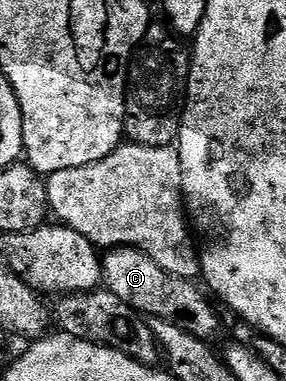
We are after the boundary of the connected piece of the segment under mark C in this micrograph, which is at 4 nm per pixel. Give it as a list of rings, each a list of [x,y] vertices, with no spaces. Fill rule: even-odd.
[[[136,248],[110,249],[104,255],[102,261],[106,289],[116,294],[127,305],[133,306],[144,317],[173,322],[173,326],[181,326],[181,330],[185,330],[189,334],[208,342],[214,341],[213,338],[218,334],[219,328],[221,332],[220,313],[218,311],[215,313],[216,305],[214,303],[211,305],[207,301],[208,293],[198,283],[182,280],[165,270],[161,270],[161,266],[157,266],[157,262],[153,258],[149,258],[149,254],[145,254]]]

